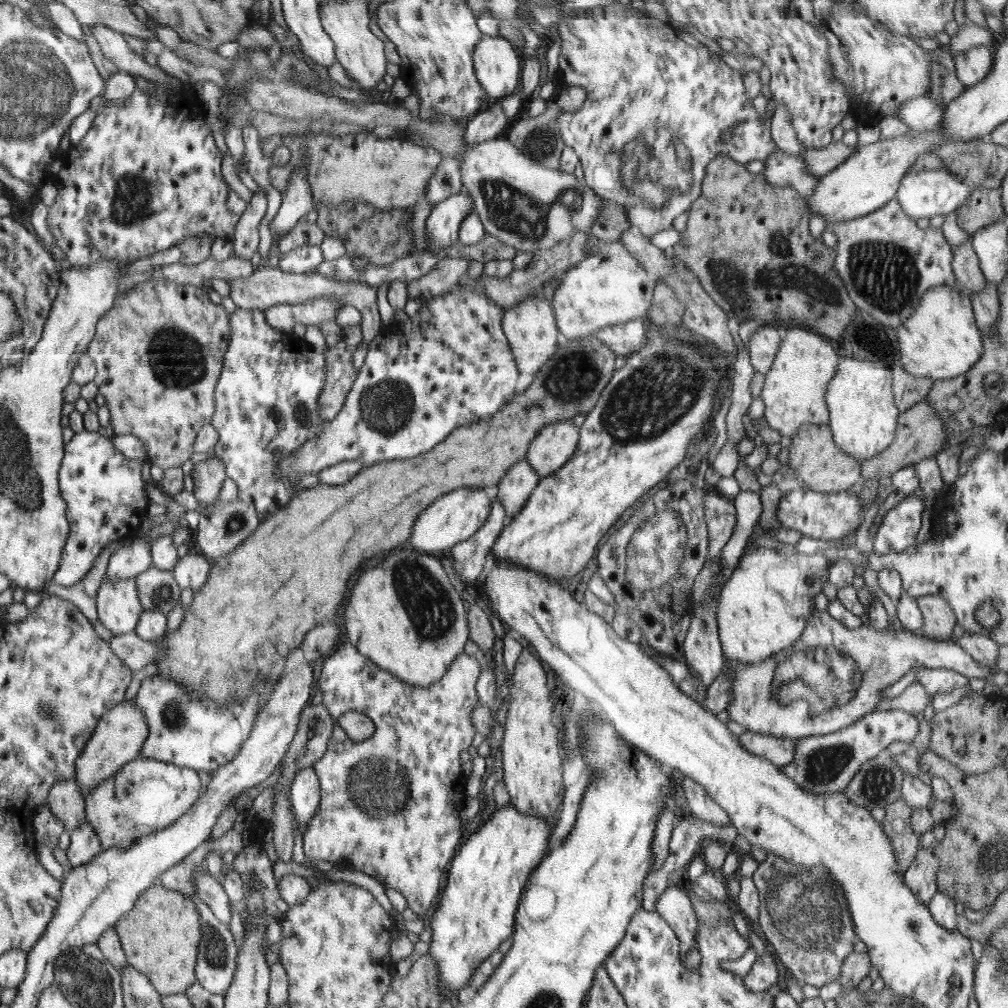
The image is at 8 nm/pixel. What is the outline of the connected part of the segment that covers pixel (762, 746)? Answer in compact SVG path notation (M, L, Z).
M753 731L744 732L738 740L748 752L755 753L756 756L763 757L764 760L782 768L795 758L799 744L798 738L767 736Z

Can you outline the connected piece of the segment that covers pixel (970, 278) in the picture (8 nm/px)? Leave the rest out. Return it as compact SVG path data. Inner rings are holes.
M972 239L952 247L954 276L964 291L976 292L984 289L985 276L979 267L979 259L973 250Z

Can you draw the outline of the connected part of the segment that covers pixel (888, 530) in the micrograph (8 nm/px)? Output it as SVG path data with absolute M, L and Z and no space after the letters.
M918 496L905 497L886 514L874 536L874 553L885 555L914 546L926 510L924 501Z

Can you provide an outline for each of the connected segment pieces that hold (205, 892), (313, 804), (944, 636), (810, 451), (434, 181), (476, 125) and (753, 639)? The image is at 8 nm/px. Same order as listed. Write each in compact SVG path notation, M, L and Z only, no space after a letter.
M205 865L196 867L194 884L196 884L196 896L193 898L198 898L204 904L209 905L212 913L215 913L224 924L228 925L230 922L230 904L228 904L227 892L220 886L218 879L208 873Z
M313 765L302 768L292 780L290 797L294 814L296 814L296 826L300 834L304 834L310 826L312 816L319 808L322 798L322 785Z
M925 595L916 598L915 602L924 616L921 635L938 641L952 641L956 616L946 600L940 595Z
M803 424L791 438L789 466L804 481L806 489L827 495L830 493L852 491L858 488L862 482L860 477L861 462L836 446L828 424Z
M452 156L442 157L442 162L432 175L430 186L427 187L427 192L423 196L423 199L428 197L432 207L442 200L448 200L448 197L454 193L458 194L464 190L458 165L460 165L460 160L456 160Z
M495 102L491 107L465 122L464 145L472 147L474 143L502 137L501 131L508 124L508 119L501 104Z
M776 548L747 549L719 594L717 629L723 660L734 665L762 663L798 642L816 608L814 596L828 581L832 564L822 554L786 556Z

